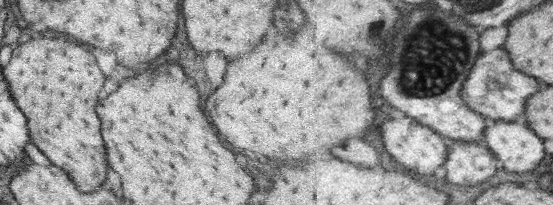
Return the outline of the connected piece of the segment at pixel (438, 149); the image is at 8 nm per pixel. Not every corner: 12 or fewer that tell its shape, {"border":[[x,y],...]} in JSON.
{"border":[[412,116],[383,125],[399,167],[434,175],[448,162],[447,137]]}

